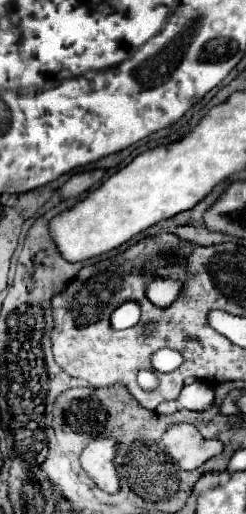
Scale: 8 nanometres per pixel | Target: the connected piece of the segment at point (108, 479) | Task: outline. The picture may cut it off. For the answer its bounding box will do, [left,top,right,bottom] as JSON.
[81,438,121,494]

